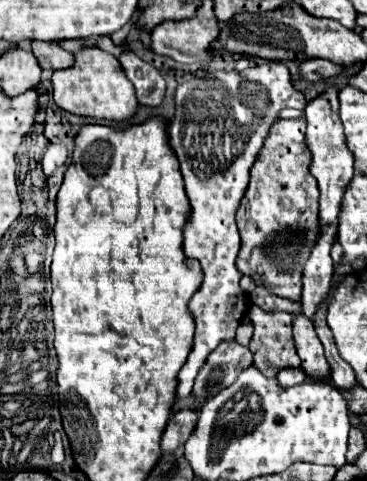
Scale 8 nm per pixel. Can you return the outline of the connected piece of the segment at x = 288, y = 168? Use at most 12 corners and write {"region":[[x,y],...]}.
{"region":[[305,116],[273,124],[237,268],[291,302],[319,236]]}

